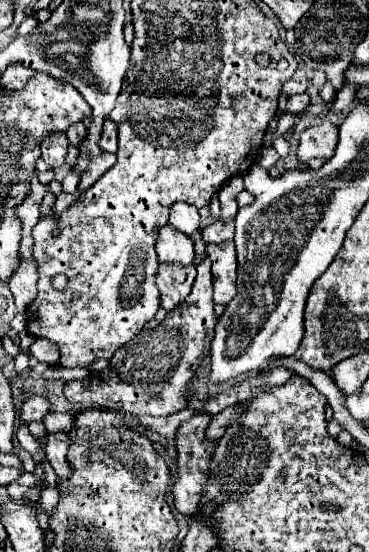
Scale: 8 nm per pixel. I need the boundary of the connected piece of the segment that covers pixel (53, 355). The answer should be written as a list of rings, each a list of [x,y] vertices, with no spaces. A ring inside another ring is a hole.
[[[36,338],[30,346],[32,356],[38,358],[38,362],[44,362],[48,366],[60,366],[60,350],[54,346],[54,342],[46,342],[44,338]]]

